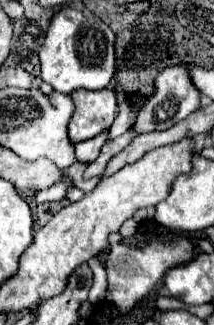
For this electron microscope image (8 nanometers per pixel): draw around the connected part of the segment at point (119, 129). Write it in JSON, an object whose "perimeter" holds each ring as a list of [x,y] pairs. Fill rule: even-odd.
{"perimeter":[[[115,87],[115,93],[117,93],[117,99],[119,99],[119,101],[117,101],[117,103],[119,103],[119,113],[117,113],[117,119],[113,121],[113,125],[111,125],[111,129],[109,129],[107,141],[113,141],[113,139],[119,137],[121,133],[125,133],[125,127],[133,125],[135,115],[137,115],[137,111],[127,103],[127,97],[125,97],[123,89],[121,89],[121,87]]]}

